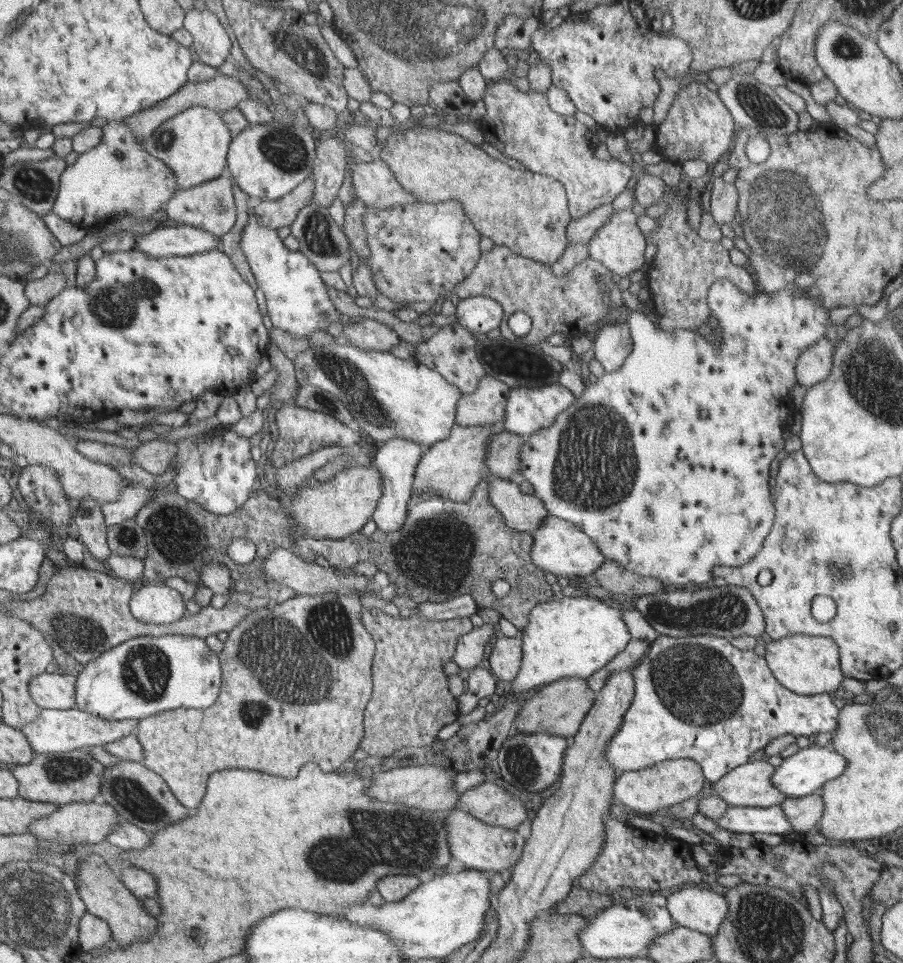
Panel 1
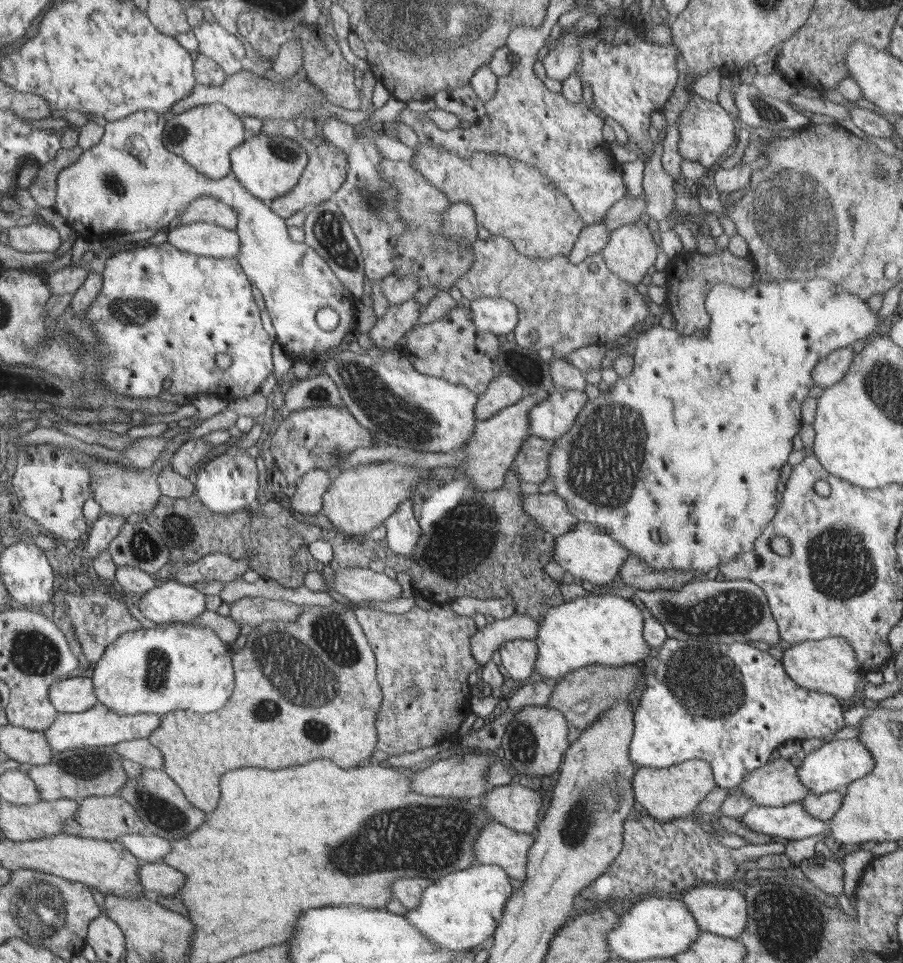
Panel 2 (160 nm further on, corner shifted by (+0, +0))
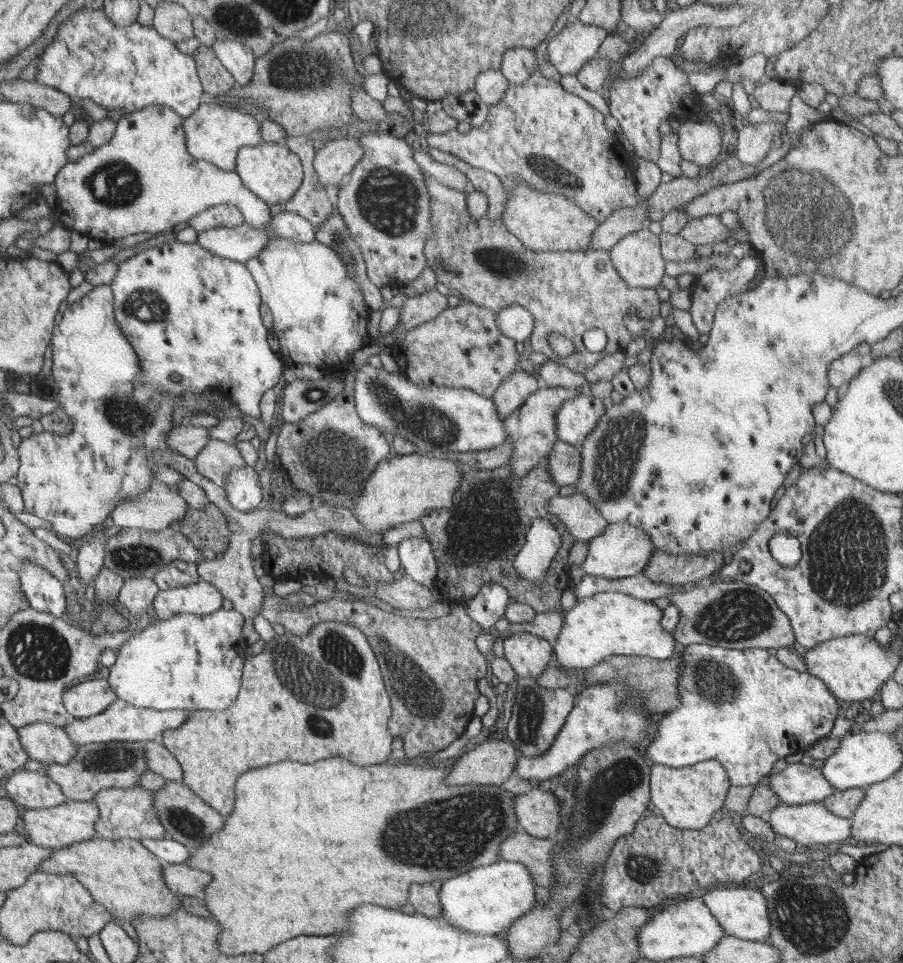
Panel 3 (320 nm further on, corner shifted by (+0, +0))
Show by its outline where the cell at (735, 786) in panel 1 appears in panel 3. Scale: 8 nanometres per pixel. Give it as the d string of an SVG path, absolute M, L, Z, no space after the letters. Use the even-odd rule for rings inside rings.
M800 762L788 764L786 769L772 774L770 778L764 778L764 782L779 796L782 804L788 806L820 803L838 791L826 780L820 769Z

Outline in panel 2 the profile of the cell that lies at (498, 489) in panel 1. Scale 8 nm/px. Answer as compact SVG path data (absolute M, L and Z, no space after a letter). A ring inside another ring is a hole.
M556 493L523 494L523 511L546 532L556 536L566 534L579 521L570 511L567 502Z

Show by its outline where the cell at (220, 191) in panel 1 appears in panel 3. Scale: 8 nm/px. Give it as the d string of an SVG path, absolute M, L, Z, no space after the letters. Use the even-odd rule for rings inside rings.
M218 204L193 216L189 220L189 226L192 226L197 232L202 232L210 228L235 227L244 222L245 215L237 206Z

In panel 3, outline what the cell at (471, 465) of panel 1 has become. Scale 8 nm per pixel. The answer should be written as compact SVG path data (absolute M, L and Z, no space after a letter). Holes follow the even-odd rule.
M588 384L578 389L546 386L544 389L538 389L537 392L531 394L524 402L524 405L518 411L514 411L508 419L502 420L509 434L506 441L512 441L514 445L511 459L505 465L512 469L514 478L522 478L530 470L544 465L558 441L556 413L560 411L566 401L574 399L574 396L588 392L591 392Z

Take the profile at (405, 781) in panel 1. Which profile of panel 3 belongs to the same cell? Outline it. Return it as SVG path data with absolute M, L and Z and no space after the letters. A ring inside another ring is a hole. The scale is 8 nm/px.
M483 737L474 750L462 753L445 781L450 786L501 785L513 775L520 756L519 748L512 741Z

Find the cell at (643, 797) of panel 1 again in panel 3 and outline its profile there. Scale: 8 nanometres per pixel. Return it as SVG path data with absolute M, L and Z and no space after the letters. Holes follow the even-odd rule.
M702 761L682 768L661 764L651 767L651 801L656 813L678 829L694 831L708 827L710 820L722 810L730 786L728 773L718 761Z

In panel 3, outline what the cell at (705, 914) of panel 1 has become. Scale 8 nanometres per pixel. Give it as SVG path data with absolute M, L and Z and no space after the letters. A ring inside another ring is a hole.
M720 888L720 890L712 890L704 894L702 902L709 906L709 909L725 930L726 935L754 942L768 940L773 929L768 904L766 904L766 898L762 898L762 894L756 889L728 888L728 890L722 890Z

